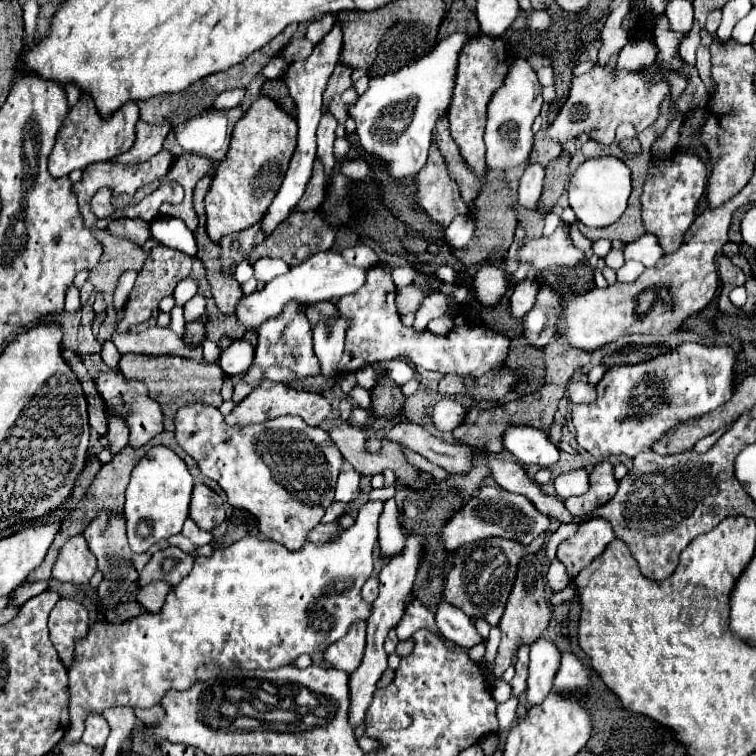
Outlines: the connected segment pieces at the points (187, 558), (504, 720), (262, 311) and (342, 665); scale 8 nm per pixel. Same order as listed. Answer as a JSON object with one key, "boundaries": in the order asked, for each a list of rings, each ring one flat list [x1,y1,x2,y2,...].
{"boundaries":[[[166,547,152,555,148,565,140,573,140,581,136,585,148,585,152,581,166,581,170,585,180,583,192,569,194,557,184,553,178,547]],[[510,697,506,703,500,703,498,709,496,709,496,717,498,717,498,725,500,725,500,733,506,731,514,719,516,719,516,705,518,705,518,699,516,697]],[[338,251,316,253,310,259,306,259,302,265,290,267,286,275,276,277,274,281,264,285,264,289,254,291,250,297,240,301,236,309,236,319,246,331,256,331,268,317,276,317,290,299,296,299,304,305,318,303,318,301,336,301,344,295,358,291,364,285,366,275,368,275,368,269,348,265]],[[354,623,352,629,340,639,336,641,336,645,330,645,324,651,324,659,340,671,352,673,354,669,358,669,362,655,364,655,364,645,366,645,366,623]]]}

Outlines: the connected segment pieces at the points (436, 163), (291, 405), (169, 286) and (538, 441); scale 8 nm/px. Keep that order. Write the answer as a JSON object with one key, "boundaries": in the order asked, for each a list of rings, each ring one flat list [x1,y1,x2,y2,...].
{"boundaries":[[[434,142,431,143,426,165,414,177,414,201,426,211,428,219,438,229,448,227,456,215,466,215,468,207,458,193,456,181,448,177,444,157]],[[262,381,242,403,234,407,234,411,226,417,228,425,250,425,250,423,264,423,268,419,276,419,282,415,298,415,302,417,308,425,318,427,330,413,330,401,324,399,318,393,308,393,308,391,298,391,292,387,286,387,282,383,272,383,272,381]],[[158,245,150,251,142,271,138,273,138,279,136,279,136,285,128,297,128,303,124,307,124,317,118,325,118,333,126,333,130,329,134,329,136,325,140,325,142,321,150,319,150,317,156,317,158,315,158,305,160,299,164,299,166,295,172,295,174,287,186,279,190,275,192,269,192,259,184,253,176,249,170,249,166,245]],[[526,425,508,427,508,433,504,435,504,447,522,465,552,467,558,461,558,449,548,441,548,435,542,429]]]}

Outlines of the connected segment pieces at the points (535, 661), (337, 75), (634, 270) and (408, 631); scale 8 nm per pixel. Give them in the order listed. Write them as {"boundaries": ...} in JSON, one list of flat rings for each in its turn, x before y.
{"boundaries":[[[540,637,530,645,528,689,526,689,526,699,530,707,540,705,540,701,544,701,544,697,550,693,558,665,560,665,560,651,552,641]],[[338,63,338,65,336,65,334,73,332,73,330,79,328,79,328,87,326,87,326,93,324,93,324,111,328,109,328,103,330,103,332,95,342,93,342,91,346,91,348,87,352,87,352,71,354,71,354,69,348,67,348,65,344,65,344,63]],[[626,261,626,265,622,269,616,271,616,279,620,283,630,283,630,281,636,281,640,275,642,275,644,267,640,263,634,263,634,261]],[[414,599,414,601,406,607,405,613,397,625,396,633,400,640,406,640,421,628,428,628,430,633,436,633,436,637,440,637,440,639,444,641,444,645,448,645,448,649,454,649,454,647,456,647,452,641,444,639,444,635,436,629,434,615,420,603,420,599]]]}

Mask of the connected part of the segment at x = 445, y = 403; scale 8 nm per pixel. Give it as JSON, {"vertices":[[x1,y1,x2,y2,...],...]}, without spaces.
{"vertices":[[450,397,438,401,434,405,434,411,432,411,434,427,444,431,444,433,454,431,464,421,464,417,466,417,466,409,458,401,454,401]]}

